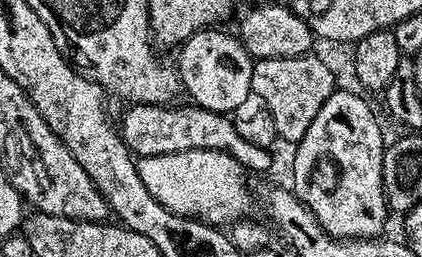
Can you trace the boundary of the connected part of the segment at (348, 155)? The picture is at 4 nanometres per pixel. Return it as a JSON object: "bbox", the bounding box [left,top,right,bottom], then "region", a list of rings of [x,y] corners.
{"bbox":[291,89,389,240],"region":[[[336,89],[313,118],[305,138],[294,145],[291,180],[295,197],[325,226],[330,236],[369,240],[380,235],[389,209],[383,193],[385,139],[370,104],[359,95]]]}

